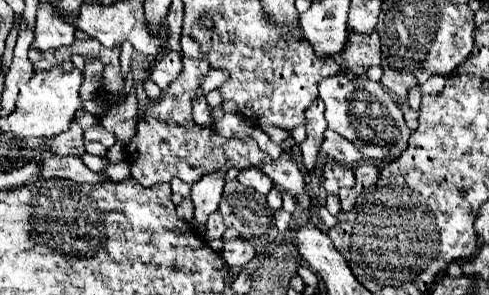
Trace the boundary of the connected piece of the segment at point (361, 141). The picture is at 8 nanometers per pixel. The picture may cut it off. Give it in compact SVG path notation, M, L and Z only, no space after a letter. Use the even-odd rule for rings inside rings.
M339 71L337 75L323 79L319 83L319 97L325 101L325 119L329 127L349 139L365 159L381 161L387 155L399 157L407 149L409 129L401 107L381 87L381 83L373 83L365 73L355 77L355 73Z

